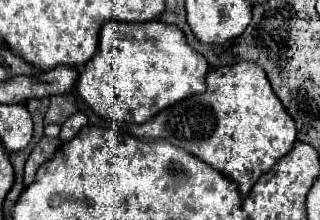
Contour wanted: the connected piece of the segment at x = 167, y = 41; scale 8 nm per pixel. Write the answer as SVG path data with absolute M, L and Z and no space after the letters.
M107 21L101 29L99 49L77 81L79 97L98 115L112 121L145 123L157 111L205 91L207 59L187 45L185 33L161 21L123 23Z

